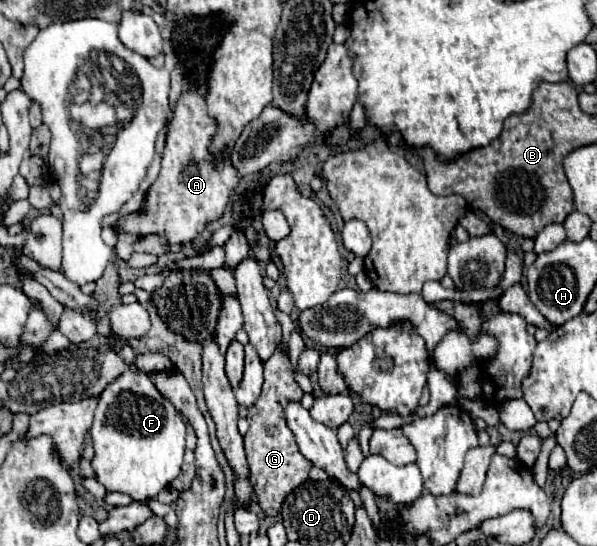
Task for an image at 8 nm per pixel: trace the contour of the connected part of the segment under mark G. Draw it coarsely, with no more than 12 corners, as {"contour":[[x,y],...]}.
{"contour":[[289,351],[265,363],[247,409],[245,453],[255,497],[275,517],[309,479],[285,407],[301,401]]}

